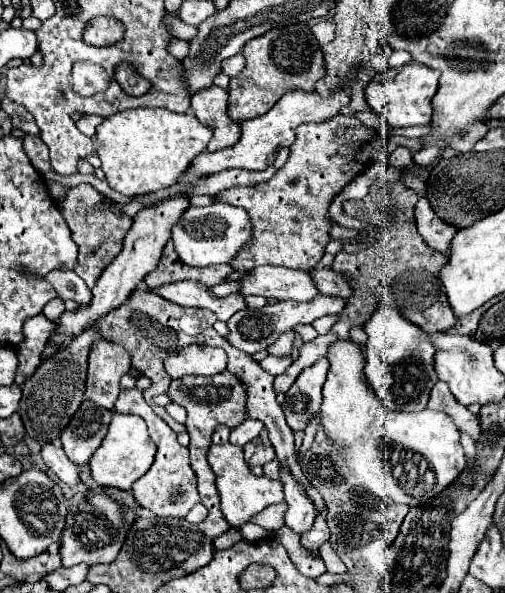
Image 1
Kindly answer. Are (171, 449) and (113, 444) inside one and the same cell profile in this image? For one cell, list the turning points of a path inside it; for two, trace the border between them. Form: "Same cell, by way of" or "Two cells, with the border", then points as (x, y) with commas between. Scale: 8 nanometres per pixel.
Two cells, with the border (112, 412), (139, 415), (146, 422), (150, 439), (152, 439), (157, 447), (154, 463), (152, 463), (148, 472), (132, 485), (131, 492)

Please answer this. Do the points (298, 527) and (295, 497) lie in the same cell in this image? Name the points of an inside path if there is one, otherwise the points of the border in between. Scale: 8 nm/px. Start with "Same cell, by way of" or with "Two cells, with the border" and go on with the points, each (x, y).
Same cell, by way of (298, 511)

